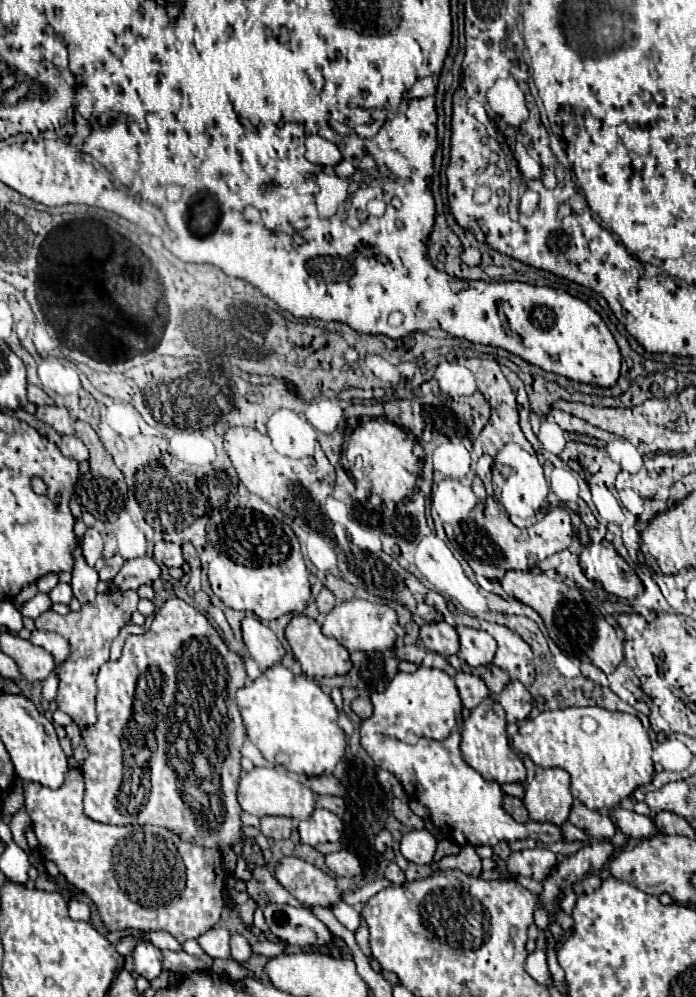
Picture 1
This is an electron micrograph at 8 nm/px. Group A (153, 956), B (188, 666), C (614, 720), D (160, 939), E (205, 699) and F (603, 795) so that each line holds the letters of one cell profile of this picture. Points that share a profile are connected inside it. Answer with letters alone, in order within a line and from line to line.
A
B E
C F
D

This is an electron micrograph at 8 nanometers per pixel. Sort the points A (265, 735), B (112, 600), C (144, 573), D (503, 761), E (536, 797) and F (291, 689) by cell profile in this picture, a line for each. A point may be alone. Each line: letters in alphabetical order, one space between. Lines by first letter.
A F
B
C
D
E

